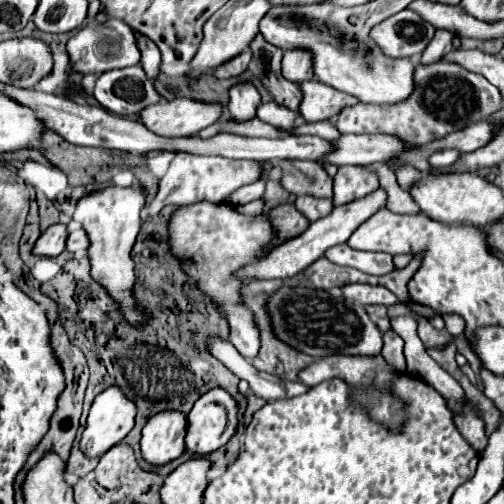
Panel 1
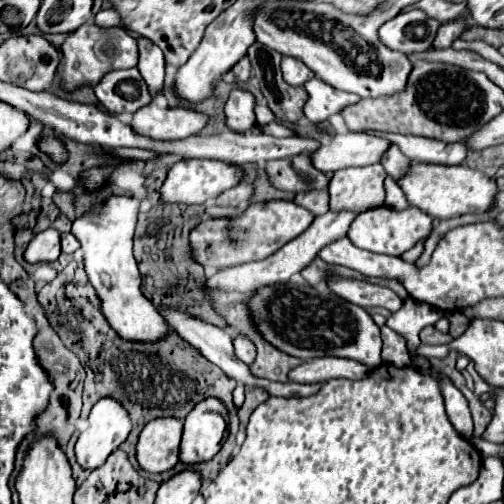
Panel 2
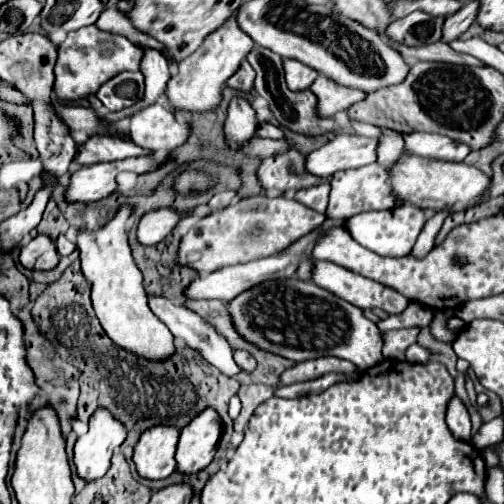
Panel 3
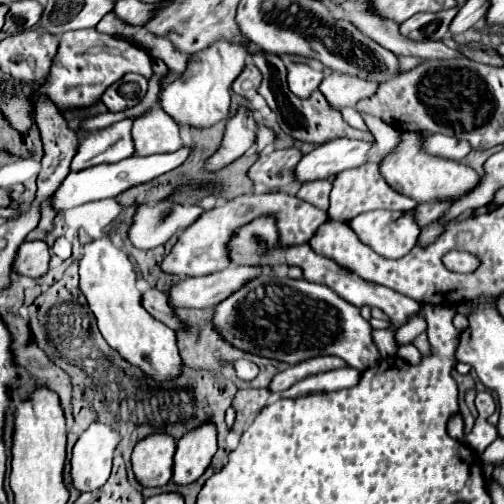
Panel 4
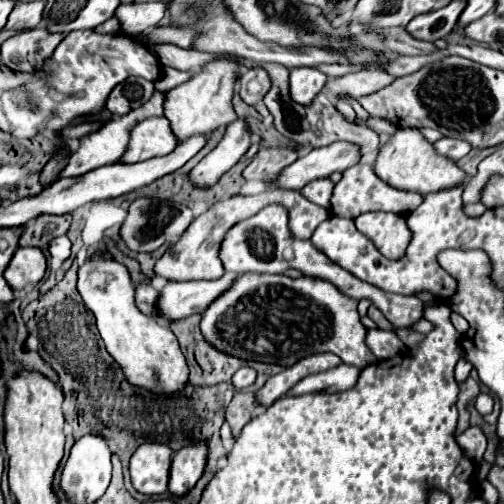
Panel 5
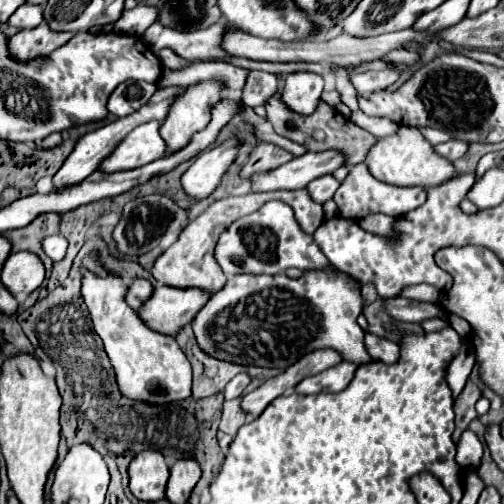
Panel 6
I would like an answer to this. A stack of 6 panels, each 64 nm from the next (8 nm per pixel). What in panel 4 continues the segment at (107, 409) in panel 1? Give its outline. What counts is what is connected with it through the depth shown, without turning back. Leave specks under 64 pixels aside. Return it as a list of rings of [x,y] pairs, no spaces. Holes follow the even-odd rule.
[[[94,422],[76,442],[70,460],[72,488],[80,494],[94,492],[106,484],[112,470],[112,456],[120,434],[108,424]]]

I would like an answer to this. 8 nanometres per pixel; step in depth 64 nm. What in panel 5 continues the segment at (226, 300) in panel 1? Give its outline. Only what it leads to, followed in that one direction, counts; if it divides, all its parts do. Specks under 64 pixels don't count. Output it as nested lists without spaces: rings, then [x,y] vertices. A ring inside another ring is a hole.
[[[240,368],[240,370],[232,376],[230,384],[232,384],[234,392],[240,392],[242,388],[248,388],[250,384],[254,384],[254,380],[256,380],[256,372],[254,372],[252,368]]]

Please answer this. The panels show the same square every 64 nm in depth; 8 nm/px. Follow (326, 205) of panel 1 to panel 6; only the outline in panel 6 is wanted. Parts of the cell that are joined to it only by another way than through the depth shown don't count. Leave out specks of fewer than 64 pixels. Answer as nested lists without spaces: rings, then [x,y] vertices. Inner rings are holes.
[[[328,174],[328,176],[320,176],[320,178],[312,180],[308,184],[308,192],[318,204],[324,204],[326,200],[330,200],[334,196],[338,186],[340,186],[340,182],[332,174]]]

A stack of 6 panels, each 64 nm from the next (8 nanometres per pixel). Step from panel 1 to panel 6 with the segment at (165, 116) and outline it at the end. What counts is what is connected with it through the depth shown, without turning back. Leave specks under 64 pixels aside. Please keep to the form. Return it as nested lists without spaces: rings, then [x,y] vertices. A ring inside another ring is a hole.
[[[146,122],[134,128],[116,148],[114,152],[98,164],[98,170],[104,174],[124,172],[140,168],[152,160],[162,158],[166,152],[166,144],[158,134],[158,122]]]

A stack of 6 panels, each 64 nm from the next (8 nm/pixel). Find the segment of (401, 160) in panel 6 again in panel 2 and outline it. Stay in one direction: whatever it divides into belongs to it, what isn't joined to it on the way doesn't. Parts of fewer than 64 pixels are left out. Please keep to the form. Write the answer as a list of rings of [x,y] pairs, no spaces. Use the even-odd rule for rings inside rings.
[[[412,162],[408,172],[396,180],[402,188],[408,204],[420,208],[422,212],[430,214],[432,218],[444,220],[462,216],[468,212],[486,212],[494,204],[494,194],[498,192],[498,186],[492,178],[488,178],[480,170],[472,170],[464,164],[460,166],[438,166],[438,164],[424,164],[424,162]]]

